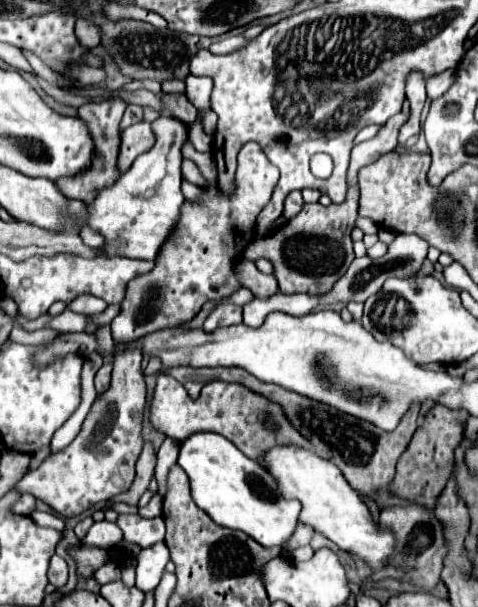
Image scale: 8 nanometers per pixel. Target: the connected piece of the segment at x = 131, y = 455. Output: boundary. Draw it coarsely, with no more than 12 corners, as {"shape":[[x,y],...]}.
{"shape":[[137,348],[77,438],[17,482],[67,518],[127,492],[143,450]]}

